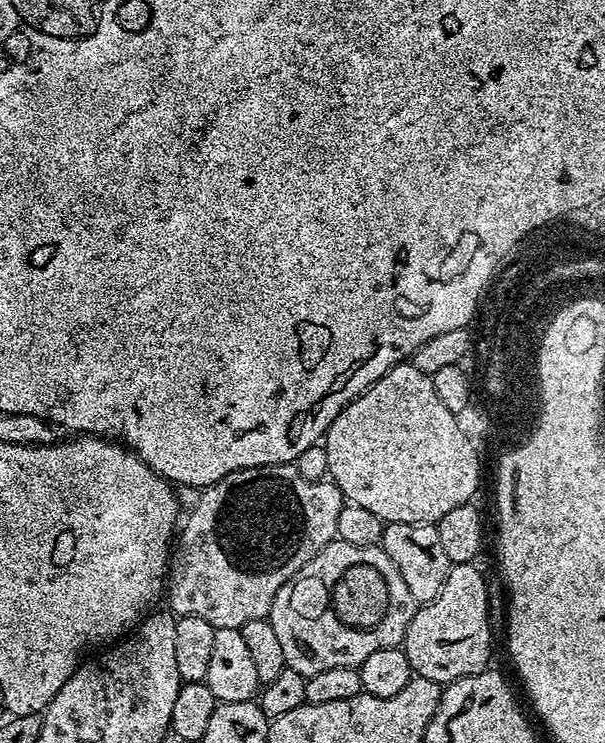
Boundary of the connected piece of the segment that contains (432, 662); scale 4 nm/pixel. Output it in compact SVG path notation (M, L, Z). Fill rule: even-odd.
M475 563L453 564L442 590L429 604L417 607L402 645L413 673L447 686L456 680L489 671L492 624L488 621L488 584Z

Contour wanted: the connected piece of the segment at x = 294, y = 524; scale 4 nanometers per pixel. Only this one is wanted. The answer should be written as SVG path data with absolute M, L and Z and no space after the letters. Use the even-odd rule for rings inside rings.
M295 463L271 464L231 472L197 495L200 497L188 521L187 516L183 521L178 536L180 549L171 553L166 577L166 604L168 600L167 607L177 617L206 618L206 622L216 629L239 629L246 626L246 622L265 619L272 611L278 590L282 590L282 586L294 579L306 562L336 539L338 514L346 503L340 487L328 478L307 480L300 476L296 467Z

